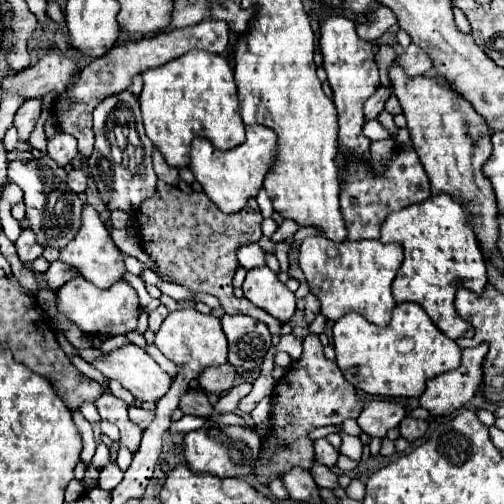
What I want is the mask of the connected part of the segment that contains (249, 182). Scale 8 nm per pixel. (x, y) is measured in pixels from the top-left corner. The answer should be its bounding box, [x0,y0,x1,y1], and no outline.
[190,124,276,214]

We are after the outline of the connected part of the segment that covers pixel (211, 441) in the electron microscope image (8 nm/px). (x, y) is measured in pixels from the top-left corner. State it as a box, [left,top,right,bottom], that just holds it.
[184,420,260,478]

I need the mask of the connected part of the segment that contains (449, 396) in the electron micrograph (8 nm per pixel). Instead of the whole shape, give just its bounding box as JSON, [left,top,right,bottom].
[420,348,488,416]

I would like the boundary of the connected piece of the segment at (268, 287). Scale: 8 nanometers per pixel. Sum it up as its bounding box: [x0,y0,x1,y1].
[244,268,296,322]

